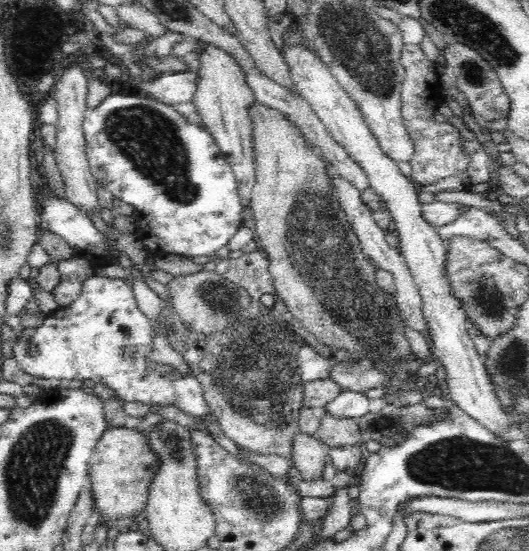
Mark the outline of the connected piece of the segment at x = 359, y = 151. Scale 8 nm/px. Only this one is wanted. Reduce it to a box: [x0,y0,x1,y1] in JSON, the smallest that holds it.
[282,45,512,438]

